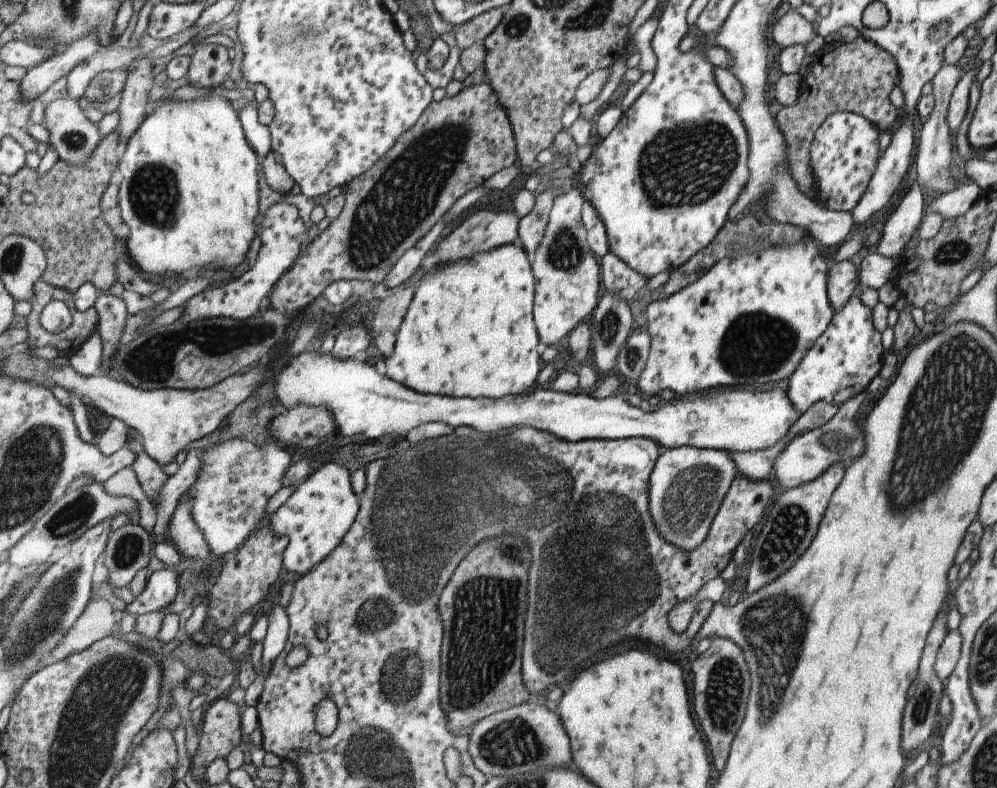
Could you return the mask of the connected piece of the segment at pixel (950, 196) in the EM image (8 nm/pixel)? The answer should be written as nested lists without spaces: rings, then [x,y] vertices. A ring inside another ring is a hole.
[[[967,182],[955,189],[943,190],[929,204],[924,204],[924,214],[937,212],[943,219],[955,218],[977,200],[980,189],[974,182]]]

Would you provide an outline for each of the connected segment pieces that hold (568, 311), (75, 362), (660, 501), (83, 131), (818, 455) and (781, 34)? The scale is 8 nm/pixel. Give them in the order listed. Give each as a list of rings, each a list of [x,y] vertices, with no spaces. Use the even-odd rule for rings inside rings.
[[[555,188],[548,221],[530,263],[534,280],[532,318],[539,342],[550,347],[589,316],[598,301],[599,265],[586,243],[586,230],[580,219],[583,201],[578,189],[562,193]]]
[[[97,330],[92,337],[82,346],[78,353],[70,357],[71,366],[85,377],[92,377],[102,373],[102,360],[104,344],[101,333]]]
[[[687,445],[666,449],[657,457],[648,476],[648,513],[657,534],[665,542],[682,551],[691,552],[694,548],[697,548],[703,542],[731,481],[737,476],[739,476],[739,473],[735,470],[733,462],[725,451],[700,449]]]
[[[67,97],[51,101],[45,108],[44,118],[51,135],[50,144],[55,148],[59,158],[70,165],[87,165],[93,151],[105,138],[102,132],[99,132],[97,123],[91,122],[87,114],[81,110],[77,99]]]
[[[861,392],[848,398],[838,406],[837,412],[829,422],[816,429],[802,431],[794,437],[773,461],[776,482],[783,488],[790,489],[816,479],[831,465],[850,465],[864,450],[864,434],[855,422],[855,414],[865,396],[866,392]]]
[[[790,9],[775,22],[771,36],[779,46],[785,48],[792,44],[807,44],[817,35],[814,30],[815,24],[811,24],[796,10]]]

